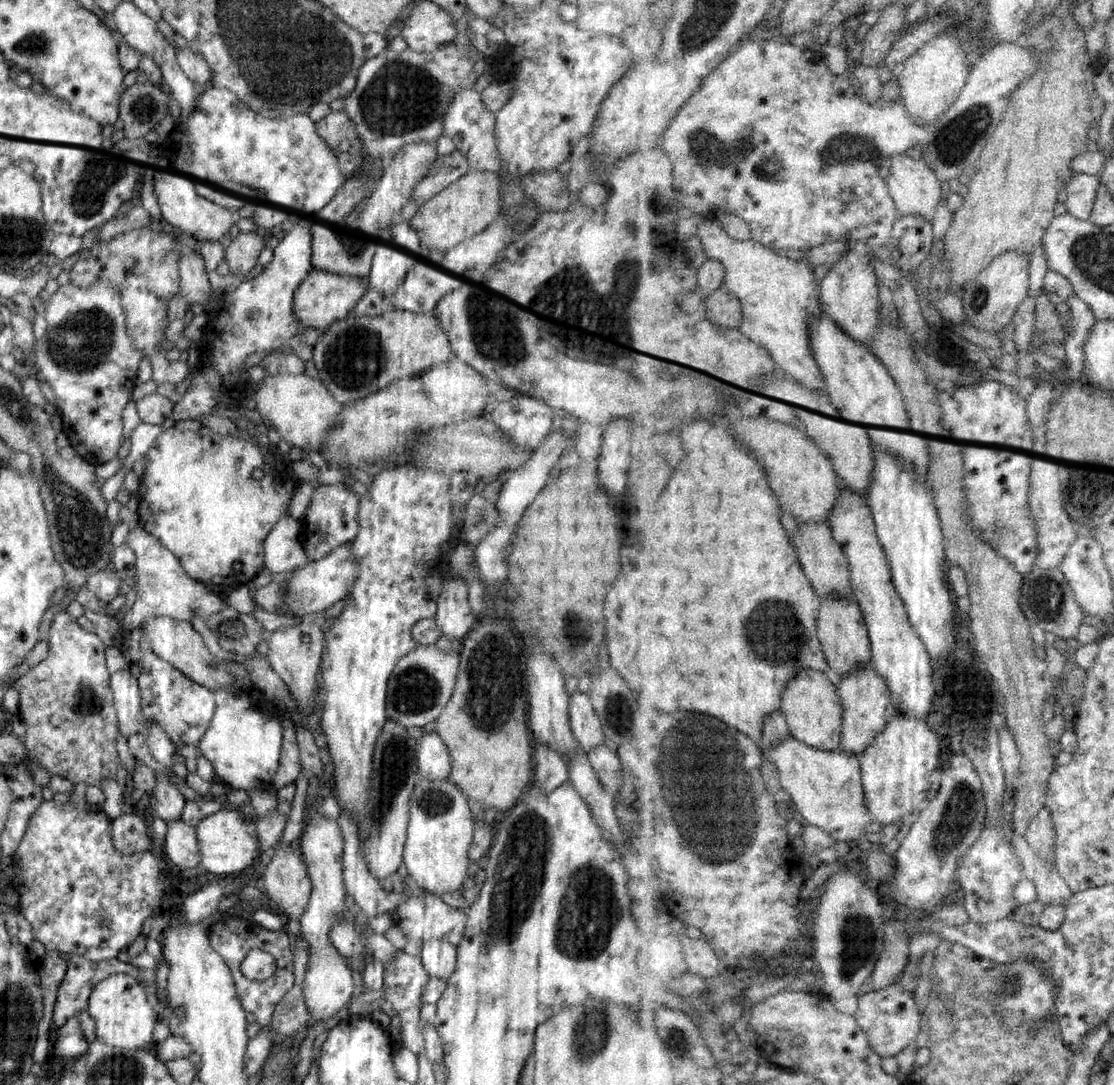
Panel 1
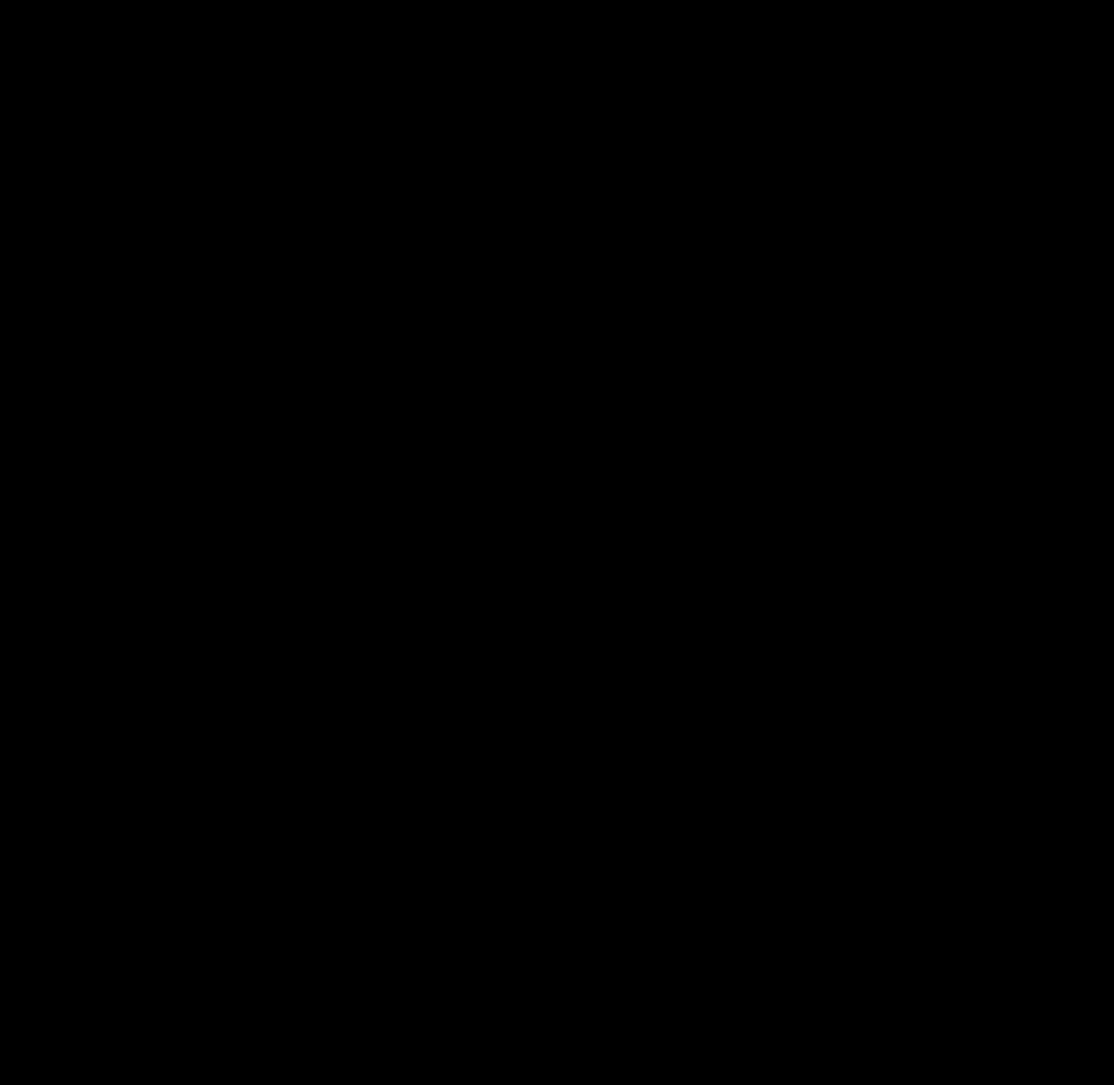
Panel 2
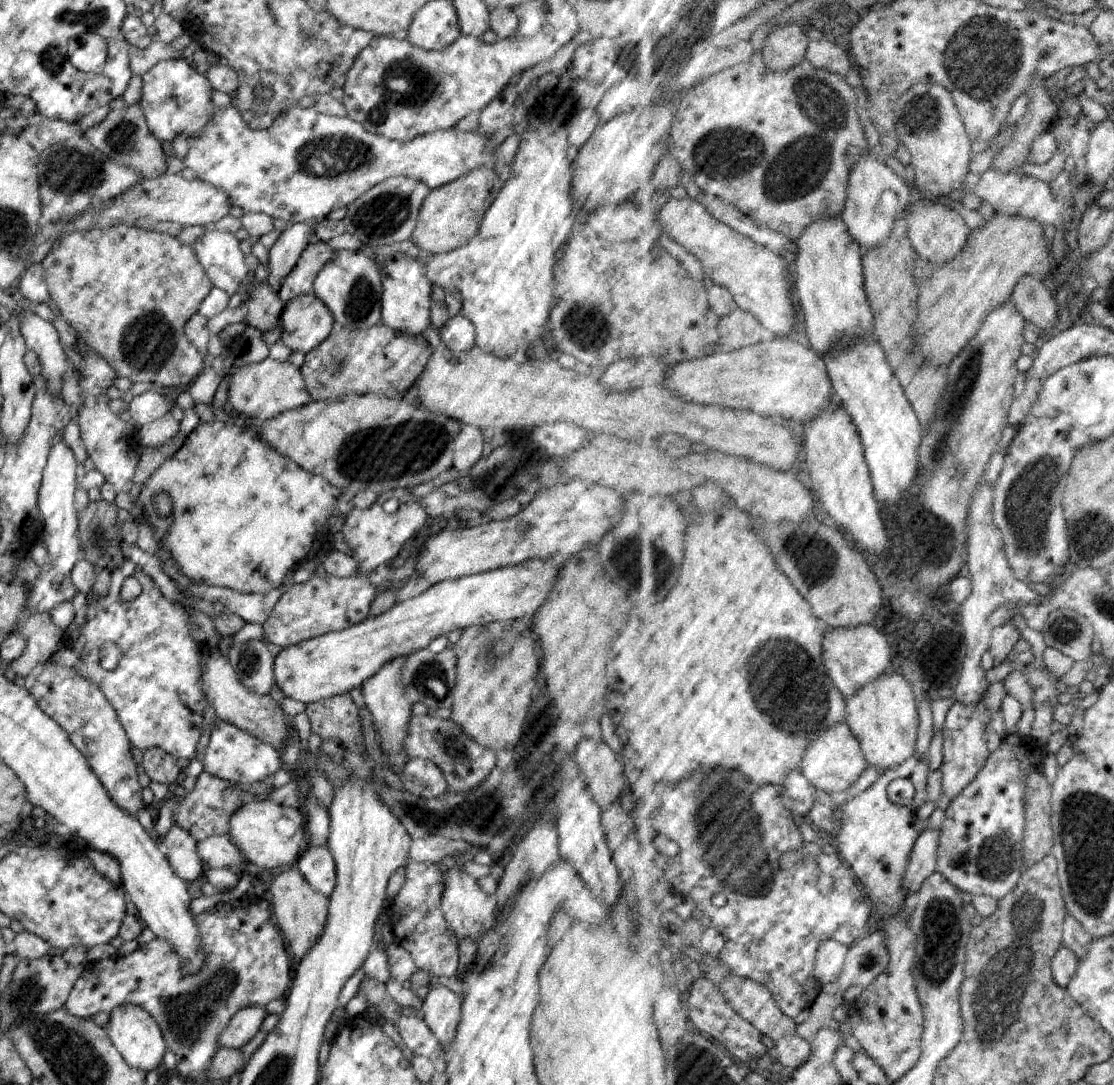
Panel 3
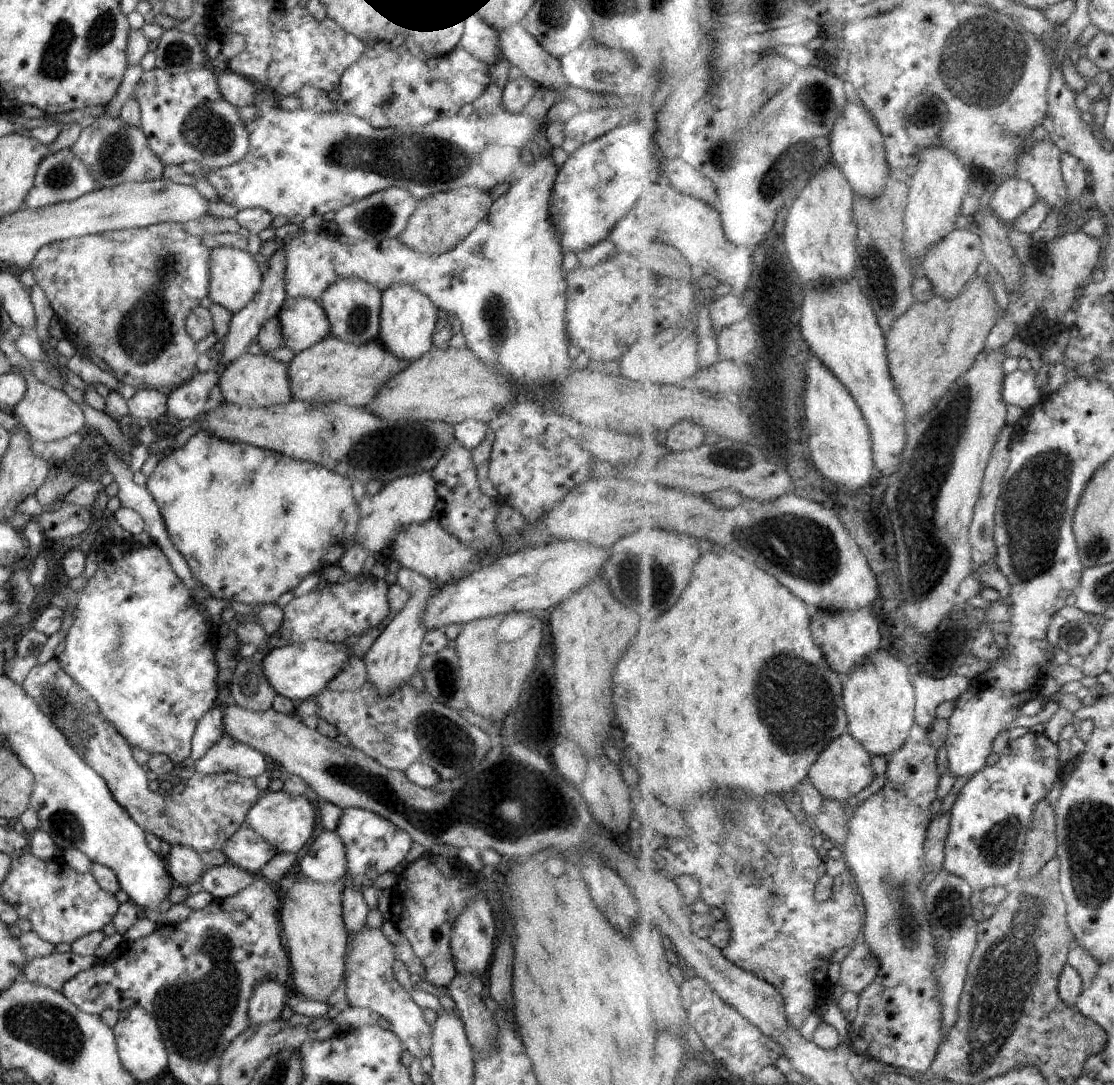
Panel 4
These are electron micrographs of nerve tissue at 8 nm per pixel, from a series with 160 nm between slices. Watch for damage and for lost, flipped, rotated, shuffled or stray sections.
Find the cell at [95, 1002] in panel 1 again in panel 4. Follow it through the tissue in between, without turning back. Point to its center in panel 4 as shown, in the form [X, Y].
[140, 1050]

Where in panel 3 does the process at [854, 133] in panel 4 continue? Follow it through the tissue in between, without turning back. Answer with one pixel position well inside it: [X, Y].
[877, 195]

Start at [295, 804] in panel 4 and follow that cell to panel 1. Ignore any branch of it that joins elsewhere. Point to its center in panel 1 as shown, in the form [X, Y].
[227, 842]

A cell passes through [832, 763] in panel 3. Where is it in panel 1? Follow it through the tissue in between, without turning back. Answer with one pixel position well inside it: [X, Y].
[814, 707]

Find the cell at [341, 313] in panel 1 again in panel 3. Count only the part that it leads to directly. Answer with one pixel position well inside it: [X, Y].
[305, 322]

